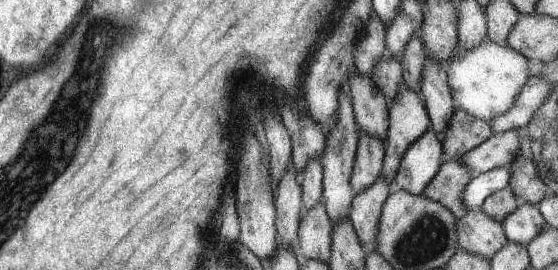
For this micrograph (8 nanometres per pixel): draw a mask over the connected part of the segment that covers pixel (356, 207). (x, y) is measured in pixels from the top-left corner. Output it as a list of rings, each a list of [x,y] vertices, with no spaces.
[[[380,174],[376,182],[366,188],[364,192],[356,194],[350,206],[350,223],[356,228],[358,239],[376,251],[376,234],[378,234],[378,218],[382,213],[382,206],[391,194],[391,184]]]

